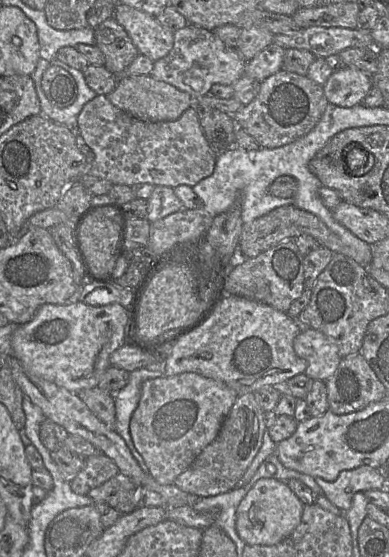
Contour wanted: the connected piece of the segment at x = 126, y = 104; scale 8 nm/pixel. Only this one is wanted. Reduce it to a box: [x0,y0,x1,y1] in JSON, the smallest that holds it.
[107,74,193,122]

